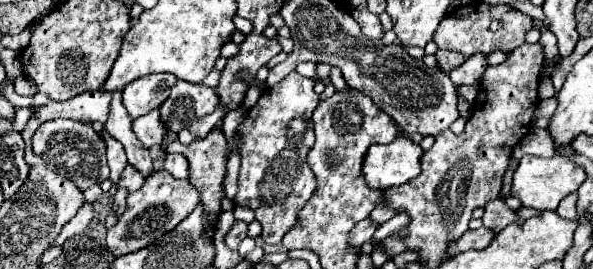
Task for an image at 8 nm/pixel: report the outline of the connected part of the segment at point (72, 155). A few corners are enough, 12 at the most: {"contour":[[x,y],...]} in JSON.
{"contour":[[71,119],[41,123],[33,153],[85,191],[109,177],[105,143]]}

